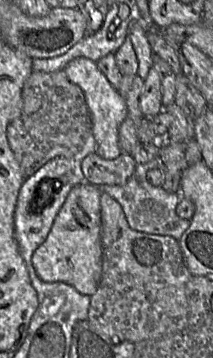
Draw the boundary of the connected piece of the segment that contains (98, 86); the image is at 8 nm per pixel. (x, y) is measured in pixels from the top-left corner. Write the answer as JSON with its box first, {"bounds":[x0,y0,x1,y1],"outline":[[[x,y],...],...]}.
{"bounds":[63,57,127,160],"outline":[[[77,57],[67,63],[63,70],[69,81],[78,85],[84,94],[90,113],[92,135],[97,143],[95,153],[107,160],[117,158],[122,153],[118,131],[127,116],[127,108],[122,97],[98,68],[97,63],[91,59]]]}

